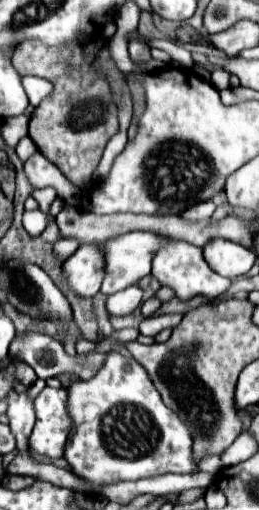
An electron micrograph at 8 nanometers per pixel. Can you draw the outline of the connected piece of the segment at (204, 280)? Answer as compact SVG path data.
M169 241L169 243L161 245L161 249L153 257L153 277L161 285L171 287L175 291L175 295L179 299L183 299L183 301L187 301L187 299L191 299L195 295L203 295L207 299L215 299L215 297L223 295L229 289L229 285L231 285L231 279L217 275L207 265L207 261L203 259L203 251L199 247L193 247L193 245L183 243L183 241Z

